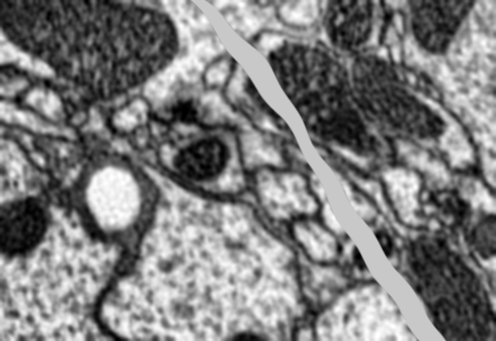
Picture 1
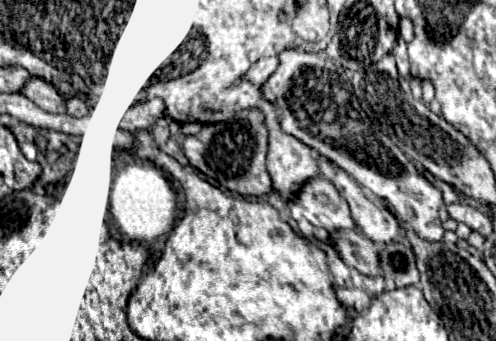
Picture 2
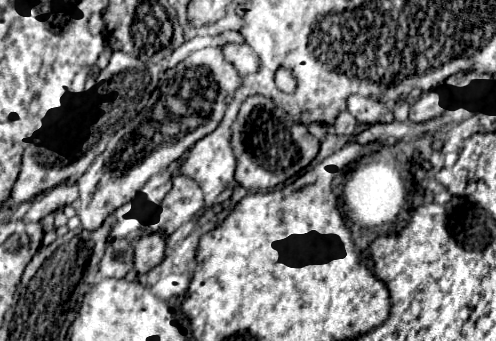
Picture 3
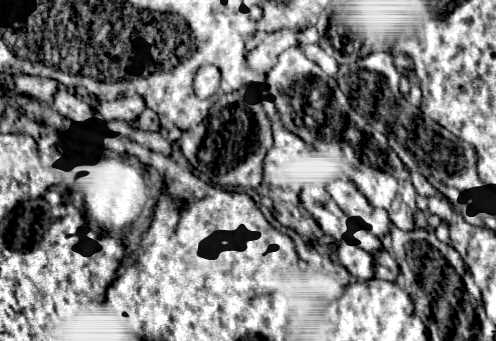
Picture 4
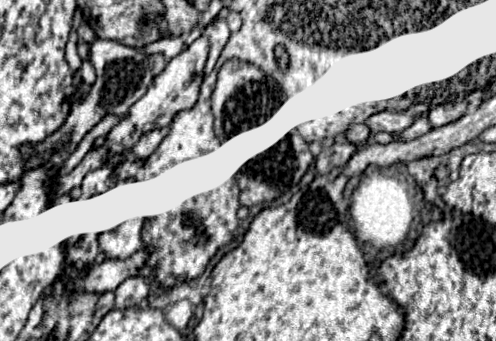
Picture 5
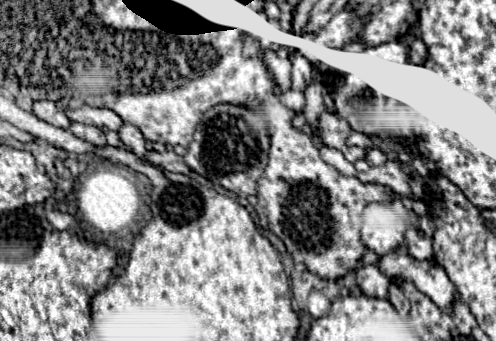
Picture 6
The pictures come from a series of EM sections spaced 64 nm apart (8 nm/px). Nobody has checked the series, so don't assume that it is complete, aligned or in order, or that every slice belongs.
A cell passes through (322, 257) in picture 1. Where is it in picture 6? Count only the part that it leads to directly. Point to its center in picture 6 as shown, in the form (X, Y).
(371, 281)

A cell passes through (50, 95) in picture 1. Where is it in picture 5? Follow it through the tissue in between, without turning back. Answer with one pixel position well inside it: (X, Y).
(421, 126)

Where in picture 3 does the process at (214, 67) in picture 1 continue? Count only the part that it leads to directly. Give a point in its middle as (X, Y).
(242, 56)

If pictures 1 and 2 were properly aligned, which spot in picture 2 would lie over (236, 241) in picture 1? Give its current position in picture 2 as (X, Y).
(263, 243)

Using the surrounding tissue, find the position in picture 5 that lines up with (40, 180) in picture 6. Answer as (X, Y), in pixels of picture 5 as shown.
(456, 186)

